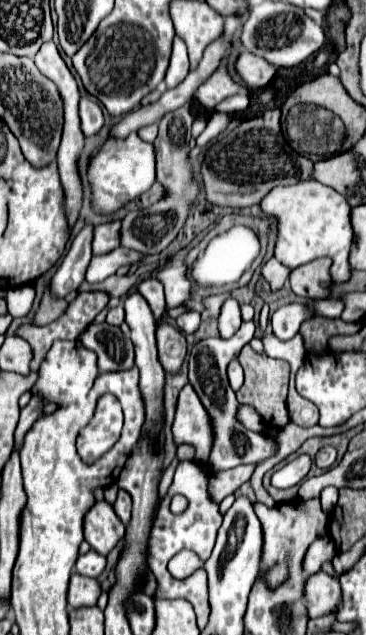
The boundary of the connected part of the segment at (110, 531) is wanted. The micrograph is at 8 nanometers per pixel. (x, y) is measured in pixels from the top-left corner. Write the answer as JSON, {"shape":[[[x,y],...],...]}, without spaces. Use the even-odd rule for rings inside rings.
{"shape":[[[96,502],[84,518],[84,536],[92,550],[108,556],[108,552],[124,538],[124,524],[118,522],[114,508],[108,502]]]}

